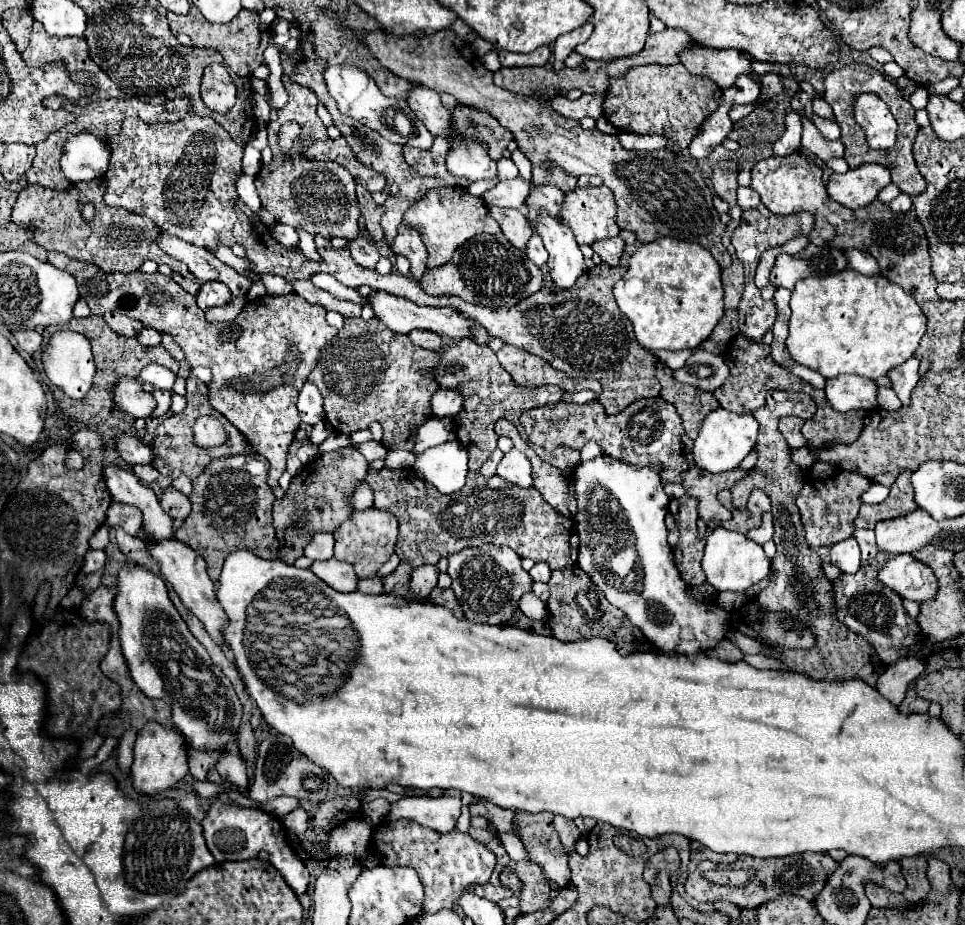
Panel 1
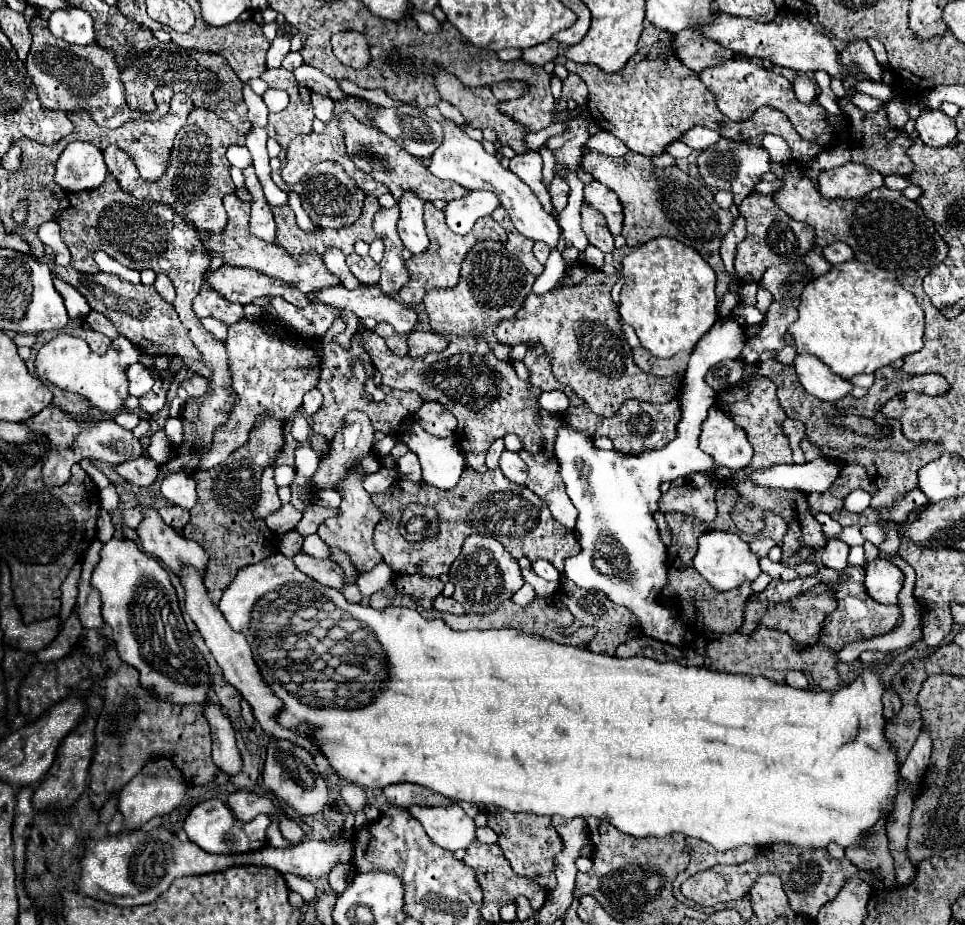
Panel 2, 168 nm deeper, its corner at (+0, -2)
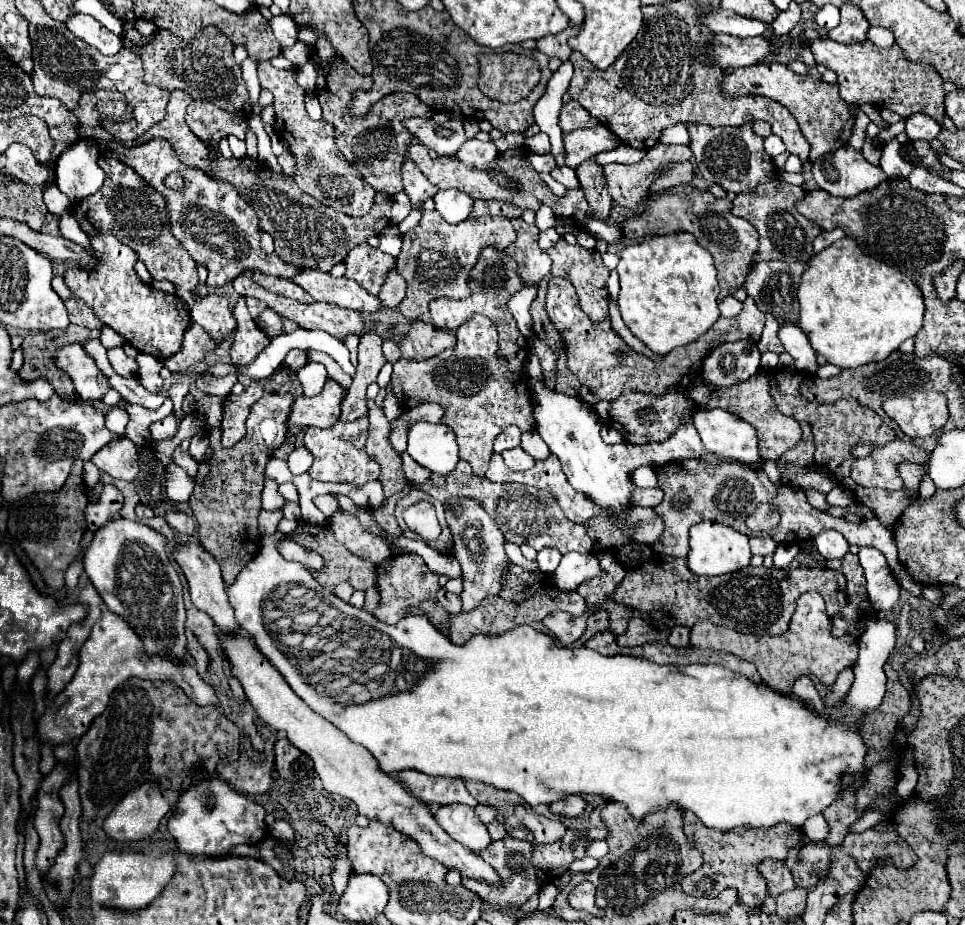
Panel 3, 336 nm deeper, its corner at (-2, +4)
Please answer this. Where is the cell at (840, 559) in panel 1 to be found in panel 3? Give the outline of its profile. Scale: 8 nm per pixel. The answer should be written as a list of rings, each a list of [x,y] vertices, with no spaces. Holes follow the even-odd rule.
[[[822,531],[816,537],[816,549],[824,559],[842,559],[848,553],[848,541],[838,531]]]

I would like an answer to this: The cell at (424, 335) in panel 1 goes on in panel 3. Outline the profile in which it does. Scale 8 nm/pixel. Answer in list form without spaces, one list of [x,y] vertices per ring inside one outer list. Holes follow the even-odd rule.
[[[416,321],[416,323],[412,323],[406,337],[402,339],[400,349],[402,349],[404,359],[424,361],[424,359],[430,359],[430,357],[454,347],[454,343],[456,343],[456,337],[452,333],[436,329],[430,323]]]

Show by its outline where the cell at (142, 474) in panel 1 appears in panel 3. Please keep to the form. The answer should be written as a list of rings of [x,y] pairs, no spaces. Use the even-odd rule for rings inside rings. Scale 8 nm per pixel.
[[[130,439],[114,441],[106,447],[102,447],[92,459],[90,459],[100,471],[124,479],[124,481],[136,481],[140,473],[140,455],[138,447]]]

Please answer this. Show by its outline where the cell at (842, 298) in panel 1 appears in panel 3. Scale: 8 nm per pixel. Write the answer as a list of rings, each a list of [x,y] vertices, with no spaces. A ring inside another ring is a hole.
[[[850,237],[812,255],[798,289],[800,329],[816,353],[840,369],[882,361],[922,329],[924,299],[914,281],[874,257],[864,255]]]

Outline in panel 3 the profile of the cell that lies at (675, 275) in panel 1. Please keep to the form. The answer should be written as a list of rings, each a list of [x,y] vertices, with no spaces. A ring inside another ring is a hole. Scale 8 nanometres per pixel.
[[[690,233],[646,237],[620,253],[618,307],[626,327],[654,353],[666,355],[704,335],[720,317],[716,297],[720,293],[712,255]]]

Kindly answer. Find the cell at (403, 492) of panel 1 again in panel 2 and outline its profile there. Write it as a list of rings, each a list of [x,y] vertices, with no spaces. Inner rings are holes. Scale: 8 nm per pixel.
[[[466,467],[458,485],[452,489],[436,489],[424,481],[406,483],[396,479],[386,493],[372,495],[374,505],[384,513],[386,521],[400,525],[400,515],[408,503],[422,503],[436,507],[440,517],[440,533],[436,539],[422,543],[408,543],[402,535],[374,535],[374,545],[382,555],[384,563],[398,575],[418,573],[426,577],[440,577],[448,573],[450,565],[460,553],[464,537],[470,533],[478,535],[496,535],[496,539],[510,551],[514,559],[526,557],[532,563],[538,559],[550,561],[558,571],[564,569],[564,559],[580,553],[580,543],[574,531],[562,527],[548,511],[546,503],[526,489],[508,481],[500,469],[486,471],[484,475]]]

